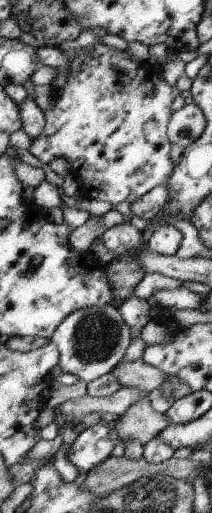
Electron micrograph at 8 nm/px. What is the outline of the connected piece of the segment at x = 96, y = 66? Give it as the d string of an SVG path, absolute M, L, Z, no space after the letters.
M102 43L90 44L85 48L69 48L60 51L67 58L66 66L70 70L70 74L66 76L65 84L55 89L51 94L49 108L42 112L44 124L42 130L40 130L40 136L30 140L30 145L27 149L29 154L32 154L33 157L36 157L43 164L48 164L50 160L56 157L64 158L66 162L70 163L70 172L76 177L81 194L87 199L108 202L111 206L120 204L120 202L134 202L137 198L146 194L151 188L154 188L154 186L166 185L168 176L174 166L170 162L170 156L168 155L171 144L166 136L166 127L171 115L170 104L176 97L177 92L174 86L168 86L164 82L164 79L161 78L162 66L150 64L149 62L137 62L138 64L134 64L134 61L124 51L103 45Z

